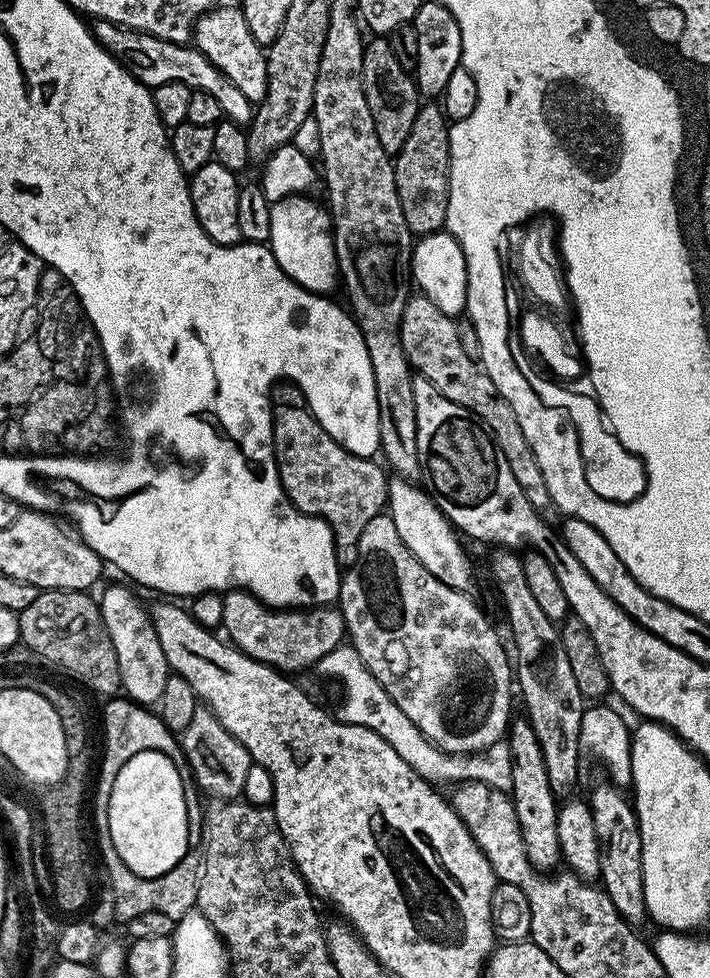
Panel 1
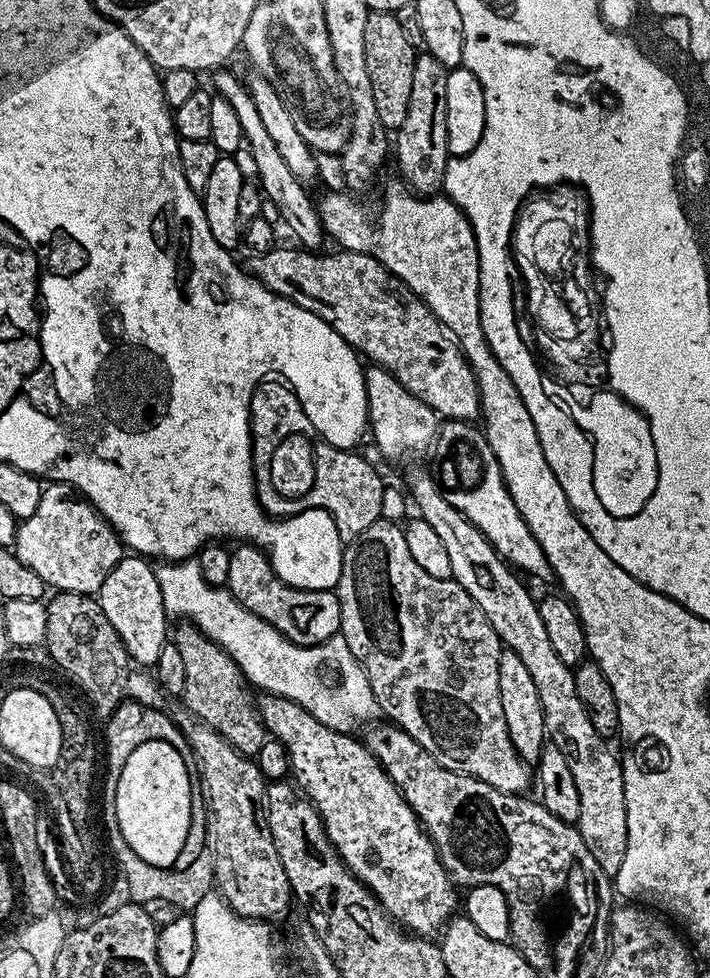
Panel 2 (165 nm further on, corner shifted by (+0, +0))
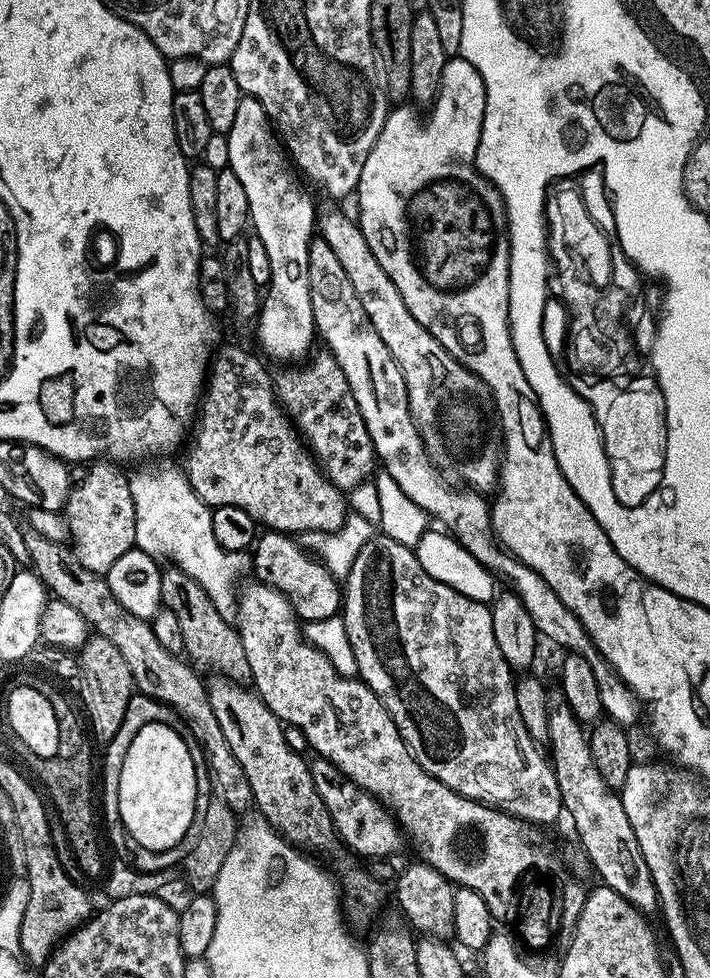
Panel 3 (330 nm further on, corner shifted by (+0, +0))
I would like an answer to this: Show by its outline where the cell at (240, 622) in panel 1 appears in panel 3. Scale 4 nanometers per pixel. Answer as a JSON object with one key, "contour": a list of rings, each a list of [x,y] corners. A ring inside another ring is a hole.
{"contour":[[[275,530],[265,531],[255,541],[251,557],[251,571],[256,572],[255,579],[282,593],[301,621],[330,619],[341,611],[341,581],[332,576],[327,566],[305,551],[291,535]]]}

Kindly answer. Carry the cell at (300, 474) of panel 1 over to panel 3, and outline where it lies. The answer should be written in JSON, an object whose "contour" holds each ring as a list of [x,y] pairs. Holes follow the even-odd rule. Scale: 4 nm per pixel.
{"contour":[[[224,348],[215,353],[214,359],[210,364],[210,375],[206,380],[206,391],[202,396],[202,403],[198,408],[198,419],[194,424],[194,436],[196,432],[196,441],[188,448],[188,457],[182,461],[182,469],[189,478],[189,484],[195,494],[202,502],[209,505],[211,509],[221,508],[222,506],[238,506],[238,510],[246,510],[250,518],[256,520],[257,525],[263,526],[268,530],[275,530],[285,534],[299,534],[304,531],[326,531],[332,532],[343,526],[344,520],[350,513],[350,507],[344,501],[345,493],[328,481],[327,476],[320,470],[319,464],[306,451],[301,437],[298,435],[293,423],[284,415],[283,408],[276,398],[276,389],[274,387],[274,376],[268,368],[252,352],[247,352],[244,348]]]}

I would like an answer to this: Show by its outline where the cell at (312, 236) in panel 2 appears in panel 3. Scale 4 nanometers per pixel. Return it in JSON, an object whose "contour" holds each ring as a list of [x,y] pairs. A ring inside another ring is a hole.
{"contour":[[[313,238],[308,243],[308,285],[310,310],[314,314],[319,339],[324,339],[323,347],[331,352],[338,366],[342,366],[342,374],[346,374],[346,382],[350,382],[354,402],[358,402],[358,410],[362,410],[362,422],[366,422],[370,442],[383,471],[388,472],[390,478],[398,482],[398,486],[402,486],[402,494],[406,494],[410,502],[428,513],[433,521],[441,520],[456,535],[453,536],[455,543],[478,558],[478,562],[482,562],[482,566],[486,566],[493,576],[501,581],[508,580],[507,587],[526,606],[537,633],[543,639],[545,636],[550,643],[564,648],[565,653],[577,652],[582,658],[586,658],[586,662],[590,662],[594,679],[598,681],[604,716],[625,730],[631,729],[631,724],[639,716],[641,719],[641,705],[636,695],[612,669],[610,662],[602,658],[602,654],[586,634],[582,622],[578,622],[570,606],[566,606],[566,602],[562,602],[562,598],[558,598],[558,594],[550,590],[550,586],[538,573],[501,547],[492,531],[489,501],[484,501],[485,497],[481,493],[463,486],[453,486],[428,457],[416,423],[412,421],[402,370],[398,370],[398,362],[394,362],[390,350],[386,350],[386,342],[378,338],[378,330],[374,330],[370,318],[366,318],[366,310],[362,310],[362,302],[358,302],[354,285],[346,270],[342,270],[334,250],[330,250],[330,246],[326,246],[326,242],[319,238]]]}

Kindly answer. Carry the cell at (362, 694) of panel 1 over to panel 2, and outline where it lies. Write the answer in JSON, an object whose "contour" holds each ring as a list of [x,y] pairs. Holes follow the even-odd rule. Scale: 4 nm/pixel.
{"contour":[[[199,561],[164,562],[155,569],[164,612],[170,618],[187,620],[205,632],[218,646],[222,646],[222,650],[226,650],[226,654],[234,658],[234,662],[242,670],[244,679],[253,689],[261,688],[259,690],[261,693],[281,696],[302,706],[311,716],[318,718],[318,722],[322,722],[327,728],[332,728],[336,732],[355,733],[357,731],[355,728],[359,724],[367,725],[381,715],[380,704],[374,698],[374,690],[370,690],[370,682],[364,673],[364,667],[354,658],[354,654],[350,654],[343,636],[334,635],[324,644],[315,644],[309,648],[292,644],[285,636],[278,634],[274,626],[250,614],[225,587],[208,584],[201,572]]]}

